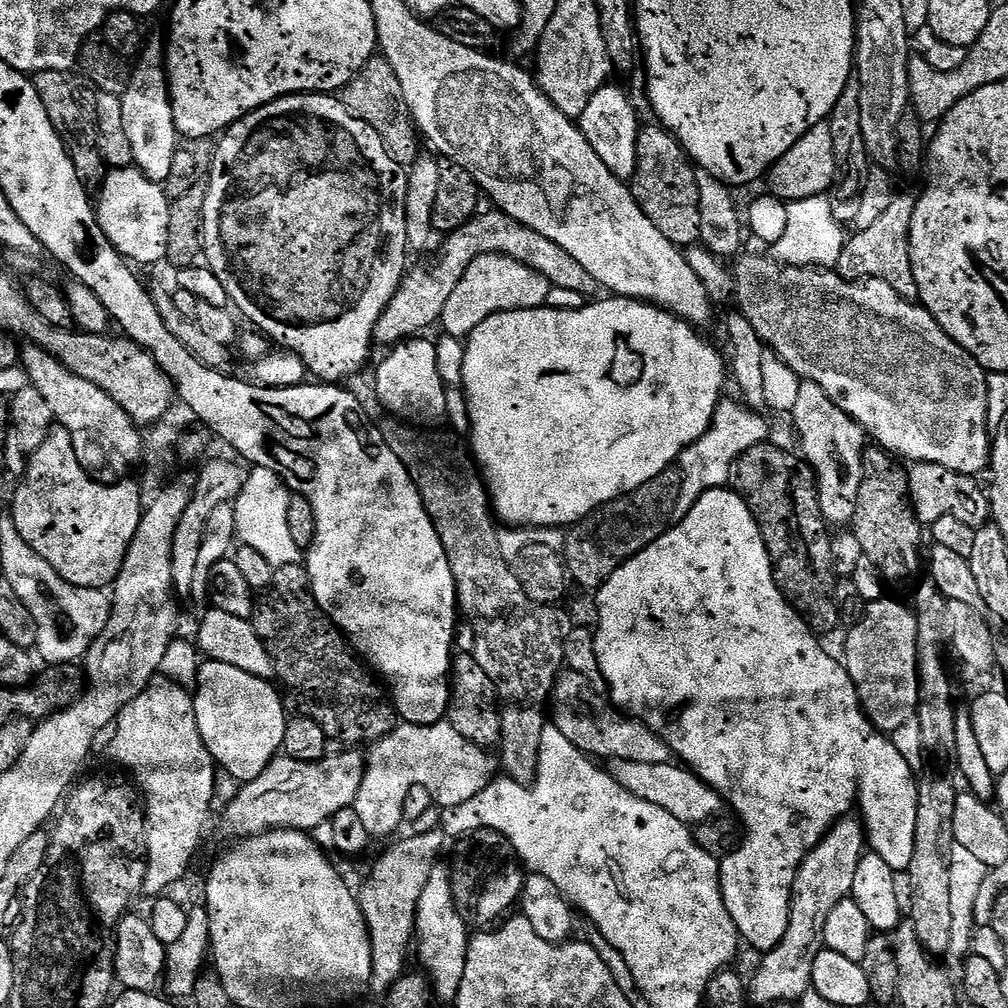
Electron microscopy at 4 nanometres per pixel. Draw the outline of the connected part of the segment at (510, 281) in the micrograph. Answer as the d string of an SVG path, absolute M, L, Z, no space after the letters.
M479 256L474 262L470 262L465 268L456 285L446 298L446 306L442 310L438 324L444 327L452 336L466 338L473 329L477 328L486 318L490 318L499 312L513 312L514 310L526 310L527 308L538 308L545 303L549 289L545 281L535 274L524 274L528 276L492 276L493 257Z

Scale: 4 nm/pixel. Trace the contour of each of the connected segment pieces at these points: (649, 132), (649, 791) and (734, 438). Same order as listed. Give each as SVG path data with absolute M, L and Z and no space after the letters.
M646 127L639 133L636 142L636 172L630 180L631 199L635 200L652 227L667 238L673 246L680 244L696 244L699 241L699 214L700 198L697 189L688 181L688 176L672 164L672 156L668 152L660 152L660 148L668 148L674 144L673 137L663 127Z
M617 760L614 764L614 768L616 768L614 775L617 782L631 796L647 804L653 804L655 808L661 808L681 825L695 826L719 817L721 815L720 808L722 809L720 795L691 771L685 770L683 767L680 767L681 769L672 767L671 763L642 764Z
M726 400L719 401L710 417L705 433L697 437L696 442L680 453L678 467L686 480L685 489L693 492L703 491L707 485L716 484L716 473L721 468L731 467L733 461L750 448L765 443L771 436L770 426L766 419L750 414L740 405Z

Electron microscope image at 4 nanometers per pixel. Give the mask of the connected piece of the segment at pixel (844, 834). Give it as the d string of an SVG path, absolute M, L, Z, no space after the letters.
M840 822L824 832L822 839L799 861L792 877L788 915L780 939L772 952L756 968L756 973L747 981L746 996L753 1004L776 1004L792 995L803 993L810 984L810 953L818 944L818 925L822 917L836 907L841 898L850 892L850 873L861 859L862 853L856 844L851 844L852 828L848 822Z

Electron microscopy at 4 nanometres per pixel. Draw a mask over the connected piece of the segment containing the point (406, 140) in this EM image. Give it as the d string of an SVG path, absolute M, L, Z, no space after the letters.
M374 60L362 66L347 84L341 87L340 100L350 117L366 124L368 126L366 128L376 134L387 157L407 167L412 165L420 154L420 149L416 146L418 138L409 119L402 112L400 114L394 106L394 100L388 92L386 78L382 72L383 65L380 66L377 62L379 61Z

